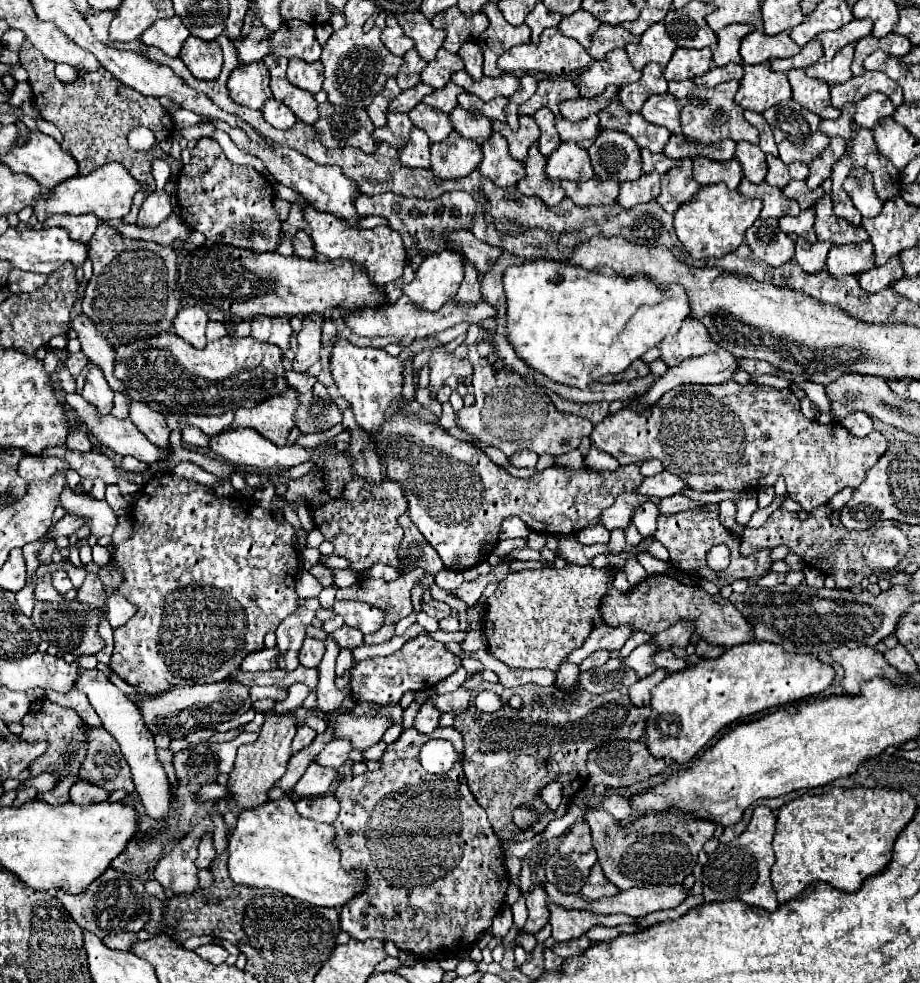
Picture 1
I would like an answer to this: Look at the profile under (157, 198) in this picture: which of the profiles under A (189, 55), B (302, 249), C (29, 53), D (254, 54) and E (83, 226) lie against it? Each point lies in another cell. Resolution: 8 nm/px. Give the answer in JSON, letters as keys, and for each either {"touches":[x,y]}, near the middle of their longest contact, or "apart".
{"A":"apart","B":"apart","C":{"touches":[142,204]},"D":"apart","E":"apart"}

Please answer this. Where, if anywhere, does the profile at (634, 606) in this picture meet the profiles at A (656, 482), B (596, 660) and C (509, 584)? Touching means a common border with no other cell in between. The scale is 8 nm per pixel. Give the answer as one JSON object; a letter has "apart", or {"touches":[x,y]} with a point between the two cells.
{"A":"apart","B":"apart","C":{"touches":[602,596]}}

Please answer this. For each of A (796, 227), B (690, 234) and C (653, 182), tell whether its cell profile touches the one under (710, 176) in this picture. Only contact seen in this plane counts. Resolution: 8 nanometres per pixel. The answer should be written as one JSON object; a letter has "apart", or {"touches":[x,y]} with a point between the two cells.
{"A":"apart","B":{"touches":[719,183]},"C":"apart"}

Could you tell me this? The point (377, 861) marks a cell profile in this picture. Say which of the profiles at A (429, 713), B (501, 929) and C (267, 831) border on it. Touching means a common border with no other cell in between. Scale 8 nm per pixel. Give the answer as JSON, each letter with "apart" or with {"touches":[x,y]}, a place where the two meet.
{"A":{"touches":[423,733]},"B":{"touches":[494,916]},"C":{"touches":[345,869]}}

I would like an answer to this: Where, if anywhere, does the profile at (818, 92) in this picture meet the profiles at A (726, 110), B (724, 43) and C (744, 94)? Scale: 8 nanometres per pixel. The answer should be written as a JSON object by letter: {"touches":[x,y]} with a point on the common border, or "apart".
{"A":"apart","B":"apart","C":{"touches":[789,84]}}

